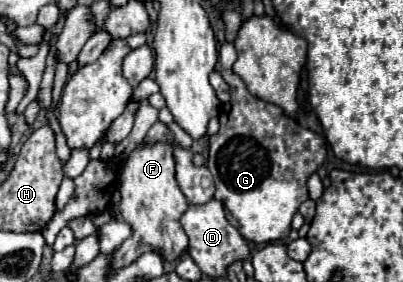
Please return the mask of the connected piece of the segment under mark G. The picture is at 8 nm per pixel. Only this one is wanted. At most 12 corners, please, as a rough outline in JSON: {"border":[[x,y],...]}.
{"border":[[253,97],[209,137],[215,199],[247,241],[281,241],[325,161],[321,135]]}

